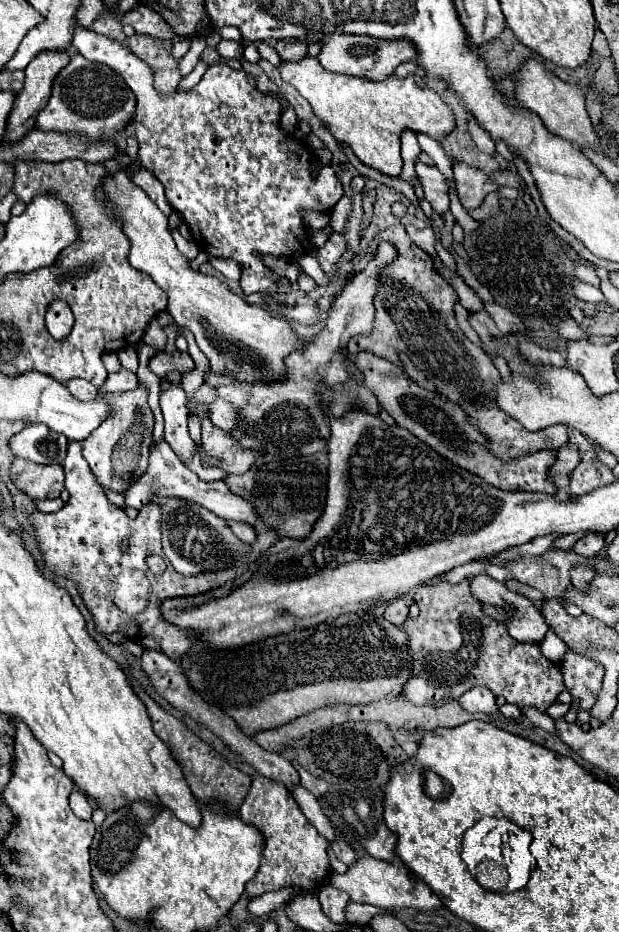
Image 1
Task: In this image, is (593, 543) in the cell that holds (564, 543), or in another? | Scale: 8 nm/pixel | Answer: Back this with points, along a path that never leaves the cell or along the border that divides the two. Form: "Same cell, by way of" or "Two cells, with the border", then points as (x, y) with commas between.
Two cells, with the border (570, 552), (570, 547), (572, 547), (572, 545), (574, 545), (574, 543), (576, 543), (578, 539), (582, 539), (582, 537), (585, 537), (589, 533)

